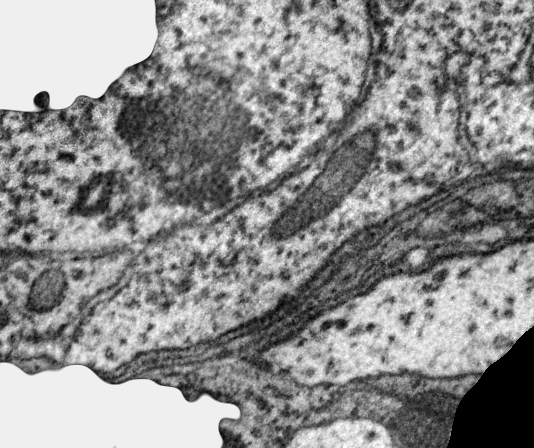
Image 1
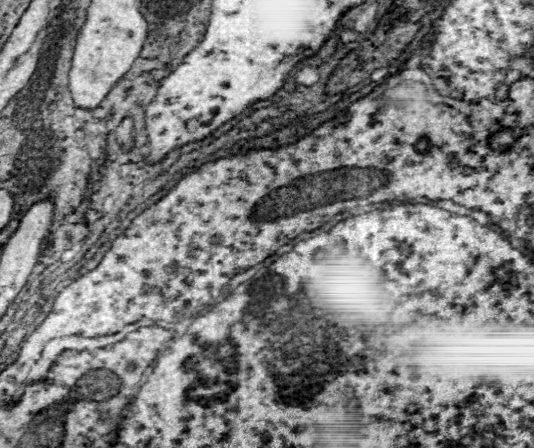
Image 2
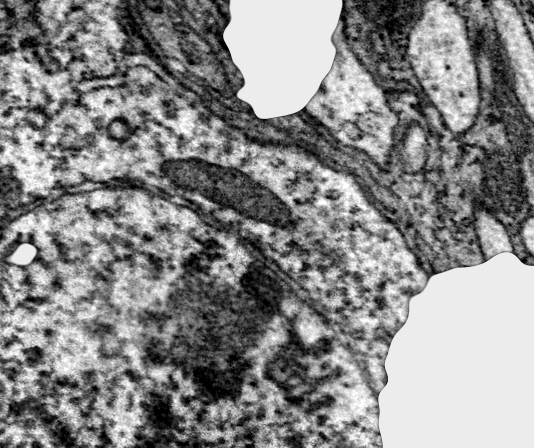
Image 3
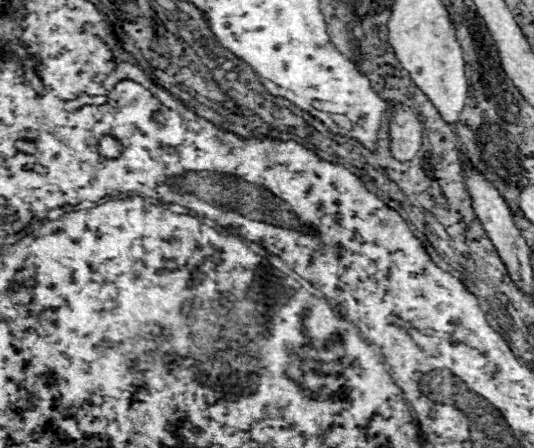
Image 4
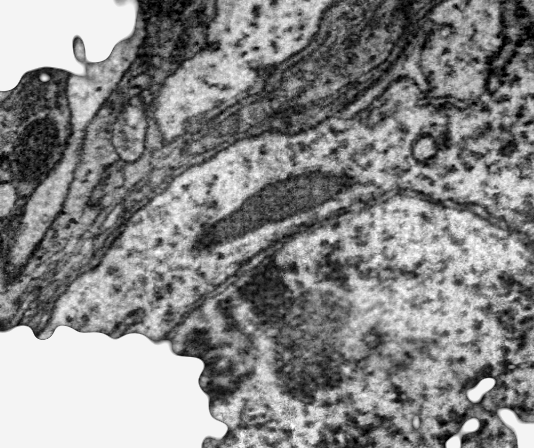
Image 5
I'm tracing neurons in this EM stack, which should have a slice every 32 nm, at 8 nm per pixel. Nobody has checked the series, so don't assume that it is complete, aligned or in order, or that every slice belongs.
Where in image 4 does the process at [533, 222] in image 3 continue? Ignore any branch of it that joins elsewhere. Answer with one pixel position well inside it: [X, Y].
[533, 202]

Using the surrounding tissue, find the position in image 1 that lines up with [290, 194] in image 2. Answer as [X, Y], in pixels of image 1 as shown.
[305, 217]

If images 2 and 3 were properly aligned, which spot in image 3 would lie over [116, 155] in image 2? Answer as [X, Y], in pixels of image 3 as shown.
[423, 171]

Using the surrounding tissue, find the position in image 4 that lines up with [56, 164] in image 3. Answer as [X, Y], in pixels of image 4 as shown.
[51, 186]

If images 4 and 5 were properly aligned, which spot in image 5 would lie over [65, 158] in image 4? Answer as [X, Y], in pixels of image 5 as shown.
[468, 158]

